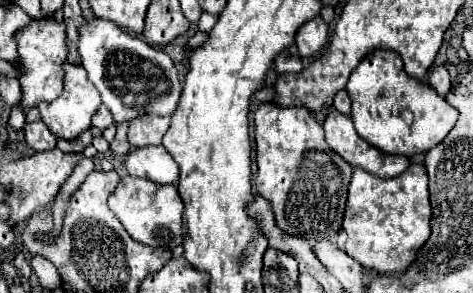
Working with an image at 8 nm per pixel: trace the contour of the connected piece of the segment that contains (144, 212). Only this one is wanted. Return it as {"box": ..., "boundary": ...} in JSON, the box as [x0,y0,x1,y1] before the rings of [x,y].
{"box":[108,176,184,250],"boundary":[[[124,176],[118,182],[116,190],[110,194],[108,206],[136,242],[162,248],[162,250],[174,250],[176,246],[182,244],[184,204],[182,204],[182,198],[178,196],[176,186],[154,184],[152,180],[146,180],[146,178]]]}

